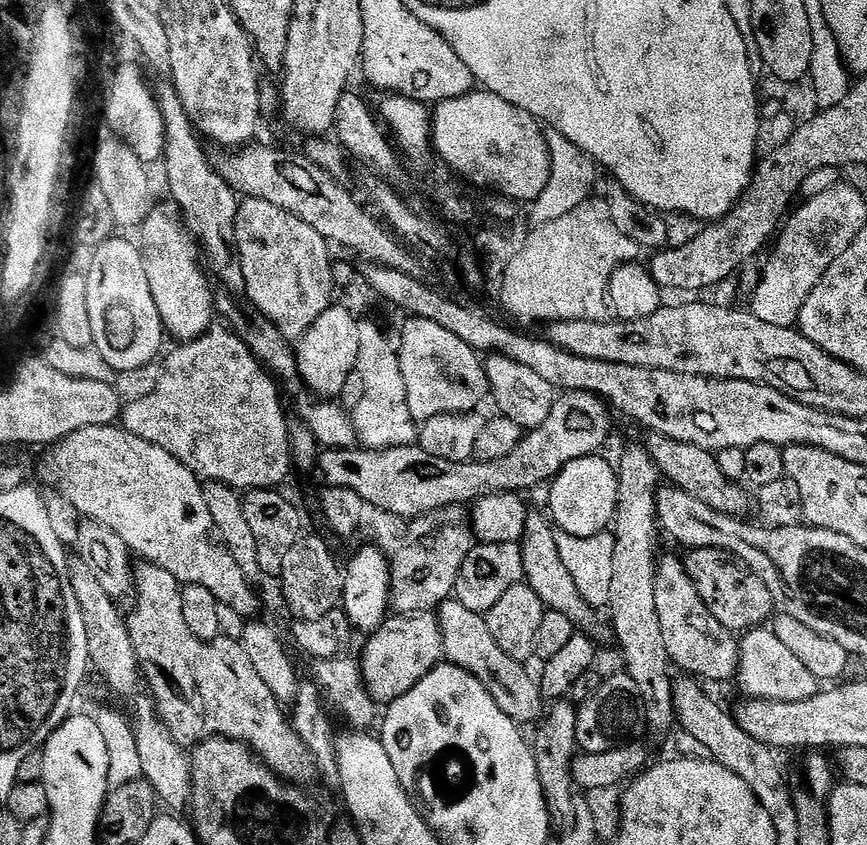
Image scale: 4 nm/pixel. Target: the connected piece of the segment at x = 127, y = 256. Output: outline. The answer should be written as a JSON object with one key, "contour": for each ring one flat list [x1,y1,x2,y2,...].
{"contour":[[113,238,102,242,91,253,92,265,86,268,88,285,86,286,86,310,90,310,90,327,94,329,92,347,106,358,109,366,117,372,136,372,144,368,156,355,161,355,160,347,166,341,164,323,154,306,154,298,150,294,150,284,146,282,146,270,142,270,142,258,139,247,128,240]]}

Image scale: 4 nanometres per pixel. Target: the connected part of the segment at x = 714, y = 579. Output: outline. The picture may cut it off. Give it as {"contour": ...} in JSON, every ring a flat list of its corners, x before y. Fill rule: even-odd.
{"contour":[[693,548,683,557,684,568,700,595,700,602,708,613,734,634,767,625,774,615,774,605,766,582,754,574,737,556,721,548]]}

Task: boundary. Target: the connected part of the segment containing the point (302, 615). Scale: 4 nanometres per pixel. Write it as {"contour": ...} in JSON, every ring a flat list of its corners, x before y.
{"contour":[[307,536,290,546,290,554,286,554,278,577,278,583,284,587,284,600,296,620,322,618,322,614,330,614,342,600,341,565,340,568,336,565,335,558,318,537]]}

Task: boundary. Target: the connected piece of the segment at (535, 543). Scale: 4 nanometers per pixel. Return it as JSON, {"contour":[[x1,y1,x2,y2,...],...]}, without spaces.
{"contour":[[530,514,526,518,524,539,520,541,520,553,524,563,524,580,542,598,545,609,560,614,566,614,572,625,581,633,587,634,596,641,597,645,612,644,614,633,607,623,599,620,597,609,588,605,586,598,578,594,578,586,574,586,574,578,570,578,570,570,562,562,562,556,558,554,556,545,557,529,547,515]]}

